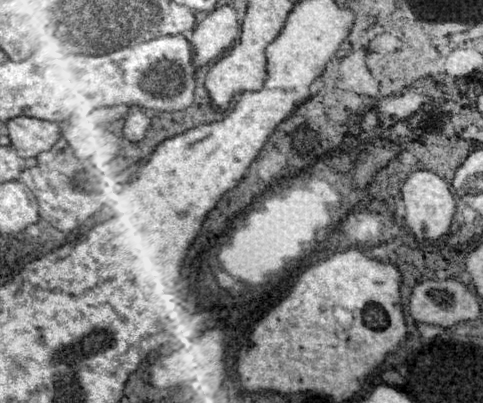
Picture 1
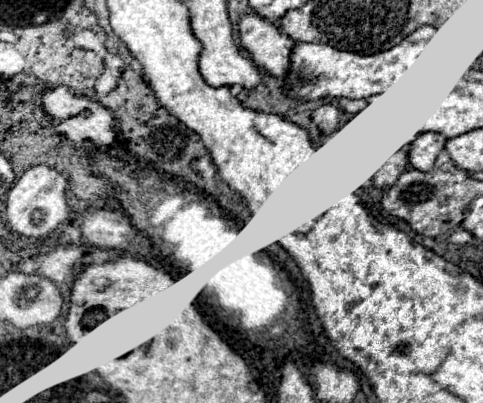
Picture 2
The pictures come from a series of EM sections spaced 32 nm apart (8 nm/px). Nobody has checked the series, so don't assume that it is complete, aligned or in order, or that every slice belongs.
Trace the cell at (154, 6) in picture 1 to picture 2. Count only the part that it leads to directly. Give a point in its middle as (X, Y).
(372, 16)

